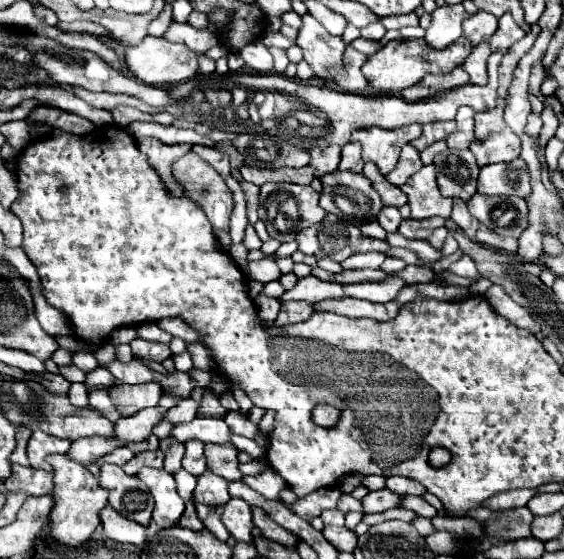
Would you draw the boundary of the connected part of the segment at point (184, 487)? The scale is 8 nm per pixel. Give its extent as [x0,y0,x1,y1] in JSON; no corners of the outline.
[173,469,195,501]

